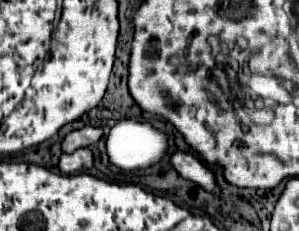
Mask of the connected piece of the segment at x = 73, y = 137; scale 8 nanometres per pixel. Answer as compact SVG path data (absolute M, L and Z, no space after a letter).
M84 126L80 130L70 132L64 142L62 142L62 150L64 152L74 152L78 148L86 148L86 146L94 146L100 138L102 138L102 128L94 128L94 126Z

